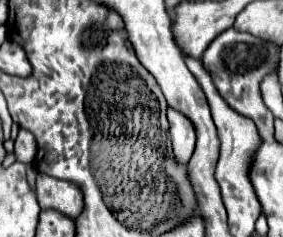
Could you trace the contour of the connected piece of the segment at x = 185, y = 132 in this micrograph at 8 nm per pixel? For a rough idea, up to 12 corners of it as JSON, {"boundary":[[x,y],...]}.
{"boundary":[[175,109],[167,119],[175,161],[187,163],[195,127]]}

